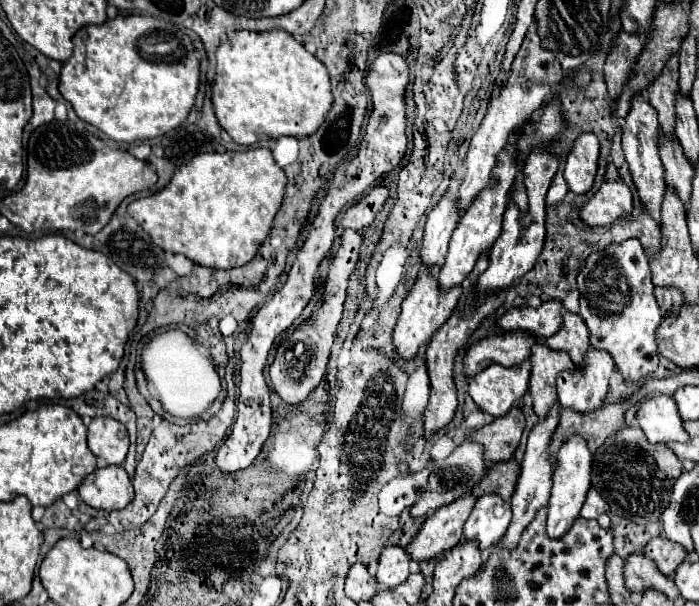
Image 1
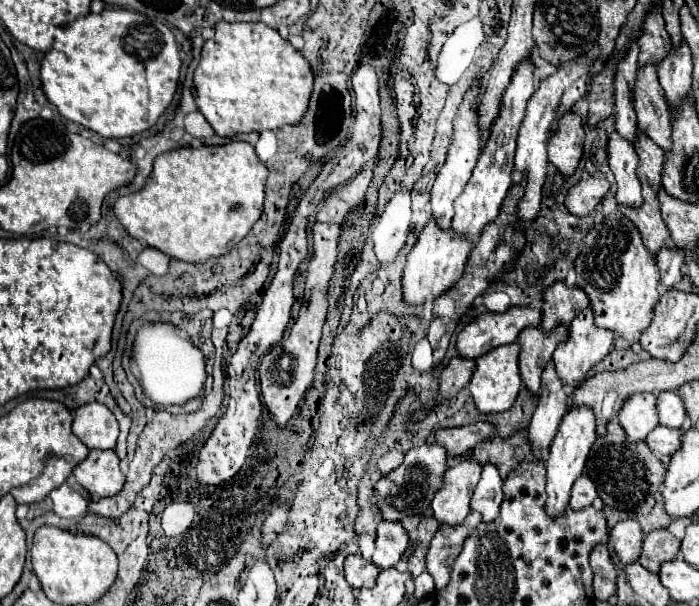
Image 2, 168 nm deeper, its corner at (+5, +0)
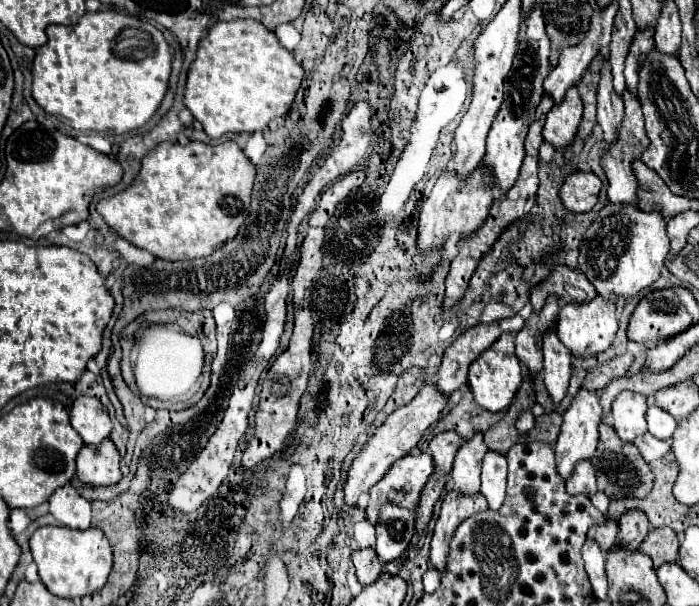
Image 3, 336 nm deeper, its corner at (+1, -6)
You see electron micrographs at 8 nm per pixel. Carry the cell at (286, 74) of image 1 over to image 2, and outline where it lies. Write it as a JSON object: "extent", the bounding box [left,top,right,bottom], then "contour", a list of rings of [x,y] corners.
{"extent":[193,21,313,139],"contour":[[[221,21],[215,25],[215,37],[203,45],[193,97],[215,133],[231,139],[239,133],[299,125],[309,109],[313,79],[309,61],[275,29],[263,23]]]}

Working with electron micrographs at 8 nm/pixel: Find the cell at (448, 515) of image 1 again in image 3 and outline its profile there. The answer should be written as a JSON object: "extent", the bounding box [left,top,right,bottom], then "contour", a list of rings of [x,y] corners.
{"extent":[451,433,487,493],"contour":[[[475,433],[469,441],[465,441],[453,463],[451,481],[453,489],[461,489],[463,493],[477,493],[479,491],[479,473],[481,473],[481,459],[487,447],[483,443],[483,435]]]}

